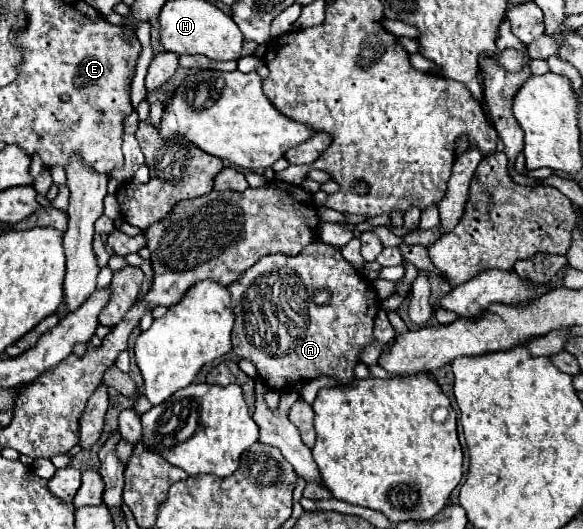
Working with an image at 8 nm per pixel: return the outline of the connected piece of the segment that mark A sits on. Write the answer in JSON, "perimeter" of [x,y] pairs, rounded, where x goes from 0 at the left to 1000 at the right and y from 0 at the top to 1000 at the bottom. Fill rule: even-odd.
{"perimeter":[[[535,457],[508,484],[453,484],[401,537],[395,537],[395,552],[405,594],[398,620],[398,662],[408,677],[429,681],[443,696],[443,711],[463,737],[501,737],[511,722],[549,711],[573,711],[583,718],[583,726],[607,718],[614,669],[642,643],[638,624],[652,586],[652,567],[642,541],[587,488],[583,469],[556,457]]]}

